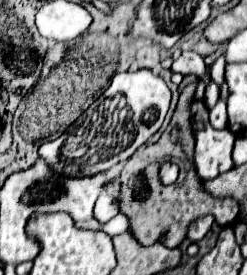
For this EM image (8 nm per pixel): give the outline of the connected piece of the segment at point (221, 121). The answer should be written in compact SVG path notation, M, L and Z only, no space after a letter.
M219 96L219 100L212 110L209 112L209 121L213 128L222 130L227 128L228 114L226 103Z

